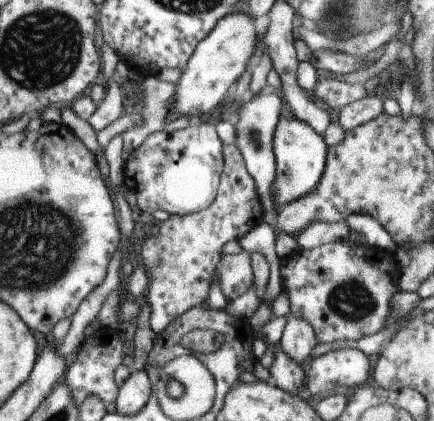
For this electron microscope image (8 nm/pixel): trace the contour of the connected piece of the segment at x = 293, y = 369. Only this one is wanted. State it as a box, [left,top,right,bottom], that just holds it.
[268,343,303,395]

